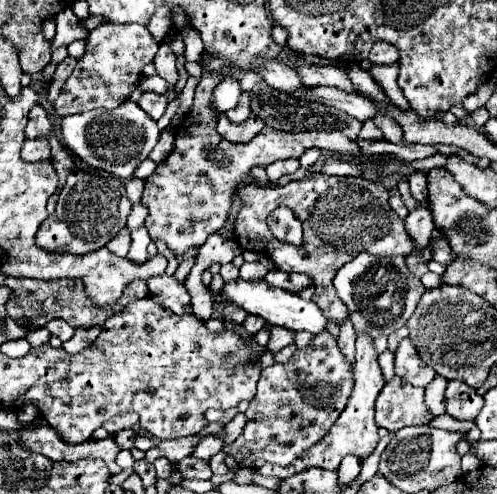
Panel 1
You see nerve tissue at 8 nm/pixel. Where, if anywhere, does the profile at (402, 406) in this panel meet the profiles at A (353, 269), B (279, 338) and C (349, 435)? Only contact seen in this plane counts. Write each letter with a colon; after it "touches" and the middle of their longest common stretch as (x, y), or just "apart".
A: apart
B: apart
C: touches (374, 406)

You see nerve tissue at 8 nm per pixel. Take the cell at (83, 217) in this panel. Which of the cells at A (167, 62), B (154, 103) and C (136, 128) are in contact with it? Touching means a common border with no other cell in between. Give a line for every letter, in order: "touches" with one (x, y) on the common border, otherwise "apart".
A: apart
B: apart
C: touches (113, 175)

